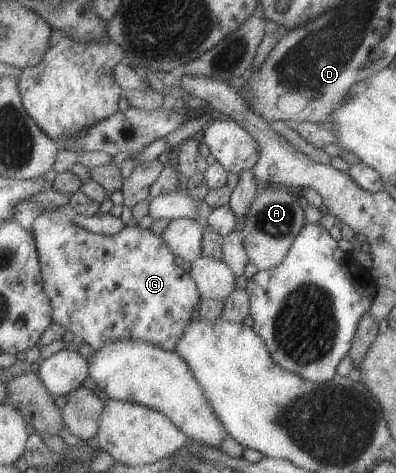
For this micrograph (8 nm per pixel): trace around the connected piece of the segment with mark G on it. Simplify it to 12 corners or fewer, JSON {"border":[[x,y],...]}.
{"border":[[149,229],[28,230],[52,322],[172,351],[200,296]]}

